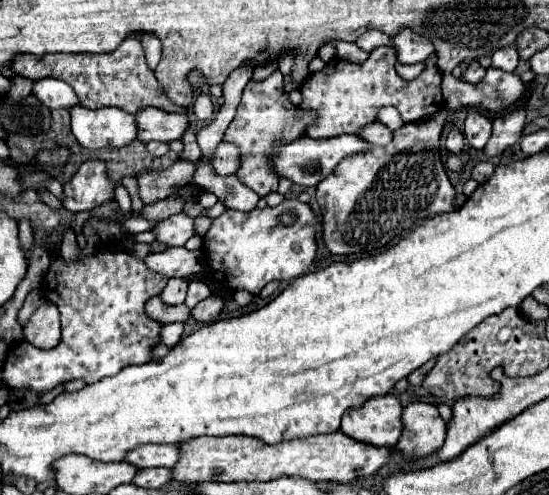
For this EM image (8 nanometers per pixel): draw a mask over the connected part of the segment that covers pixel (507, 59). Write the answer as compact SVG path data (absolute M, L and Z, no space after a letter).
M515 43L509 45L509 47L497 49L497 51L493 53L493 67L495 69L515 71L517 61L519 61L519 53L517 53L517 45L515 45Z

